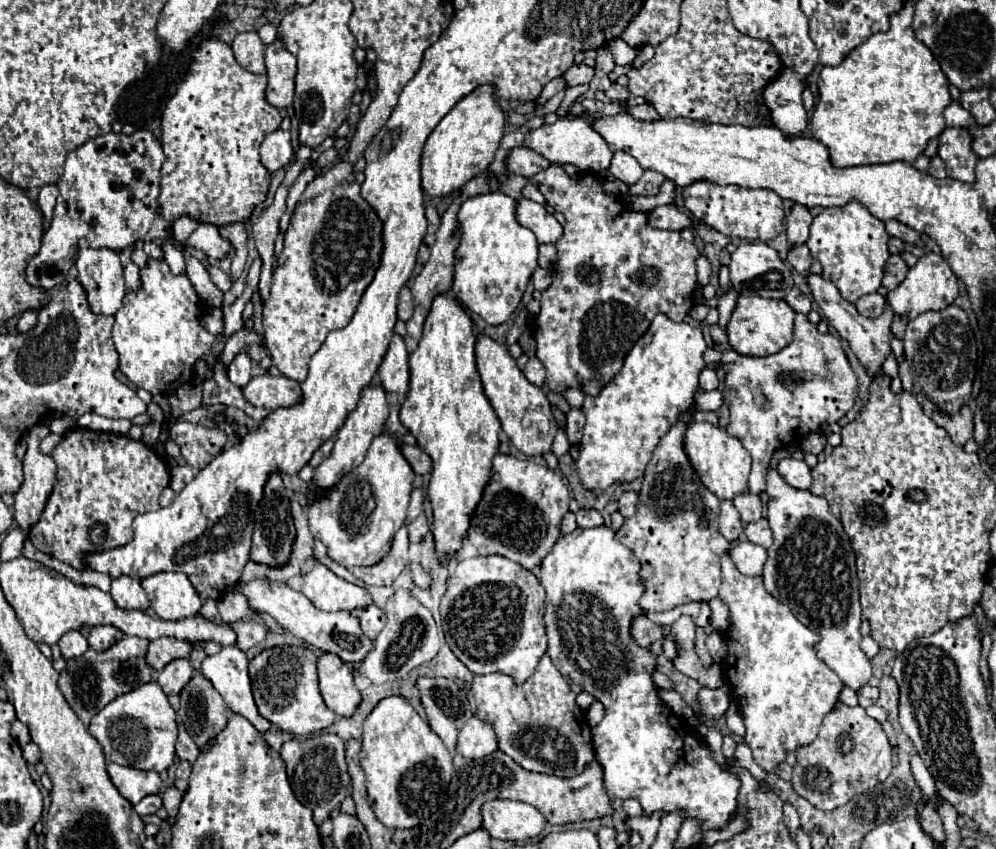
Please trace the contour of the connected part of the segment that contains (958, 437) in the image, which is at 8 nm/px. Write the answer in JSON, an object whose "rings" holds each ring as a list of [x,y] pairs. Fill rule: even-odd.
{"rings":[[[916,396],[918,404],[922,406],[924,414],[928,414],[940,428],[944,428],[952,442],[956,446],[964,446],[972,434],[974,434],[974,420],[972,420],[972,412],[970,408],[962,408],[962,412],[958,412],[958,416],[942,416],[942,412],[938,412],[938,408],[934,408],[934,404],[930,404],[930,400],[926,400],[926,396]]]}

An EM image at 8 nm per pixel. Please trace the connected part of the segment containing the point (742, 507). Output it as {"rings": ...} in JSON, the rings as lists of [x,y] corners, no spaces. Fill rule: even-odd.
{"rings":[[[742,494],[742,496],[736,496],[732,502],[738,508],[744,524],[756,522],[756,520],[762,518],[762,500],[760,500],[760,496],[756,496],[756,494]]]}

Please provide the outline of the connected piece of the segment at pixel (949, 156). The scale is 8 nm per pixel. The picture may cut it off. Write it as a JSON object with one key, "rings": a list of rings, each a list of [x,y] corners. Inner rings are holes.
{"rings":[[[946,128],[940,136],[940,150],[938,156],[946,164],[946,174],[960,182],[974,182],[976,180],[976,162],[978,156],[972,150],[974,136],[966,128]]]}

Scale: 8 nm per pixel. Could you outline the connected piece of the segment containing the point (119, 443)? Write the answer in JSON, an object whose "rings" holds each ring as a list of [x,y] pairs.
{"rings":[[[74,428],[64,434],[62,442],[52,450],[50,456],[58,466],[56,484],[38,524],[30,528],[28,536],[38,550],[70,566],[74,560],[80,560],[86,552],[102,552],[128,544],[134,536],[132,520],[138,514],[158,510],[158,496],[170,484],[170,472],[166,464],[146,444],[122,434],[104,434]]]}

